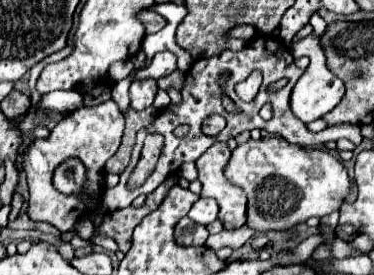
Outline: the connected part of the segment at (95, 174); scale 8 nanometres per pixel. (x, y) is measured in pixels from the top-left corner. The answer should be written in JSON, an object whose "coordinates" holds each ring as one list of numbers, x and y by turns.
{"coordinates":[[108,100,104,104,92,106,92,108,76,108,70,116,66,116,56,128,50,132,46,140,36,140,34,144,28,146,24,152,24,172,28,176,28,186,30,186,30,198,28,198,28,208,26,214,30,220,40,220,56,226,62,234,74,232,74,226,80,218,88,216,90,210,84,204,82,194,62,194,54,188,52,176,54,170,66,162,68,158,78,158,84,168,86,168,86,182,84,182,84,192,92,198,102,198,104,194,104,164,110,156,116,154,120,146,120,138,124,134,124,116,120,114,118,106,114,100]]}

